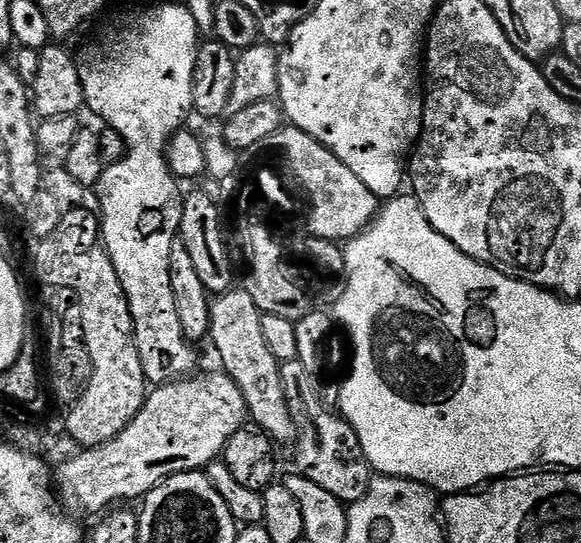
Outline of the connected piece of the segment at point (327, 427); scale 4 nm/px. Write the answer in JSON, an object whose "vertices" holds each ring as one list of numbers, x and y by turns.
{"vertices":[[298,360,283,363,280,367,280,375,284,381,284,389,288,391,289,403,296,404,296,401,300,398,300,390,304,390,305,396,308,397,308,406,299,407,297,405,294,410,298,423,298,446,301,446,301,450,296,454,295,469,303,474,305,478,314,480,314,484,318,484,318,488,326,488,326,492,330,492,330,496,338,496,340,502,351,504,358,501,368,491,368,484,374,477,374,471,362,452,362,444,358,440,352,425,344,421,339,413,333,412,331,414,324,407,319,392,315,390,316,382,312,379,312,374,313,371]]}

